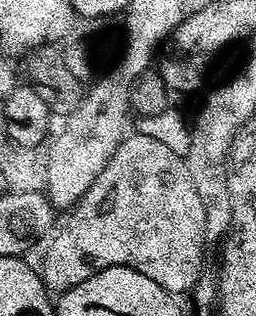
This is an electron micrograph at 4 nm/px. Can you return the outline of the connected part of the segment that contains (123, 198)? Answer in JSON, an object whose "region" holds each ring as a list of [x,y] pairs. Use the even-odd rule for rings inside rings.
{"region":[[[139,133],[125,137],[118,149],[114,149],[114,157],[106,161],[106,169],[98,173],[94,185],[90,185],[88,192],[67,215],[64,228],[53,237],[44,255],[42,278],[49,292],[66,292],[86,281],[86,277],[94,277],[94,273],[104,267],[138,269],[138,273],[146,273],[150,281],[158,281],[162,289],[173,293],[191,292],[201,282],[204,239],[208,235],[206,209],[202,205],[202,197],[198,197],[198,189],[194,189],[187,162],[162,145],[161,141]]]}

